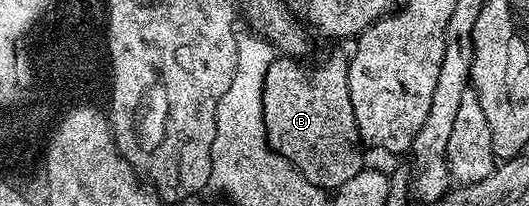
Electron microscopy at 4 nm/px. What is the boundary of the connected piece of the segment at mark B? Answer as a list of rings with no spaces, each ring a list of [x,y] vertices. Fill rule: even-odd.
[[[330,52],[319,64],[302,63],[306,62],[298,58],[276,58],[272,62],[272,66],[268,66],[268,74],[264,80],[264,90],[262,91],[262,116],[266,126],[266,141],[268,141],[271,148],[280,153],[297,172],[304,174],[304,178],[308,178],[308,182],[312,182],[317,188],[323,190],[336,190],[341,184],[348,182],[348,178],[356,178],[356,174],[362,171],[364,167],[364,161],[362,161],[364,145],[362,136],[358,132],[358,127],[356,126],[356,114],[352,114],[352,98],[348,90],[348,70],[350,69],[350,61],[347,53]]]

